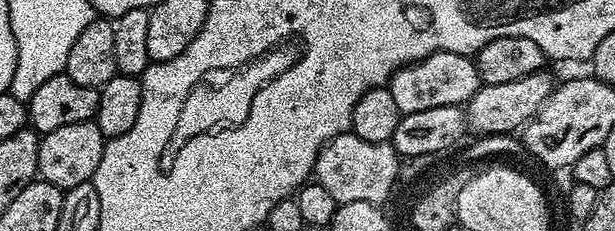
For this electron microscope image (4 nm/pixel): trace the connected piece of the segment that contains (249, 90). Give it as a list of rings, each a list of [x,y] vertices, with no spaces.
[[[289,48],[270,50],[269,53],[254,58],[249,65],[242,66],[236,72],[230,73],[226,77],[229,79],[219,83],[218,86],[205,86],[206,84],[196,86],[189,93],[183,108],[177,114],[175,132],[171,132],[171,140],[167,144],[167,148],[163,148],[161,169],[169,170],[171,164],[175,164],[175,156],[179,152],[179,148],[183,148],[183,144],[187,144],[187,140],[200,134],[211,134],[214,130],[229,130],[233,126],[243,124],[243,120],[253,106],[253,97],[270,84],[284,79],[285,73],[297,63],[298,51],[285,49]]]

